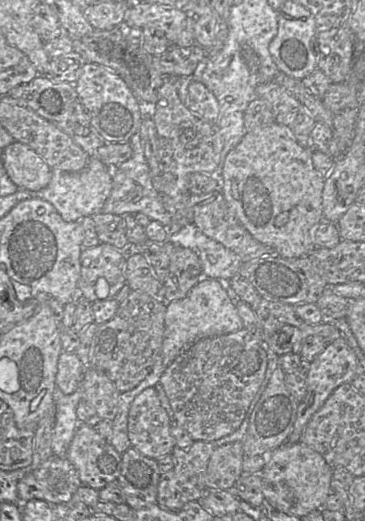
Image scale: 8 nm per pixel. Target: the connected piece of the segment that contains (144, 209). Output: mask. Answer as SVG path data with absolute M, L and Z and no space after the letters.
M138 133L131 136L129 143L132 148L132 156L125 162L119 164L112 169L112 188L108 198L106 199L101 212L116 215L134 214L141 212L151 220L156 220L163 227L170 226L171 217L165 210L162 201L153 188L150 169L147 164L142 141Z

